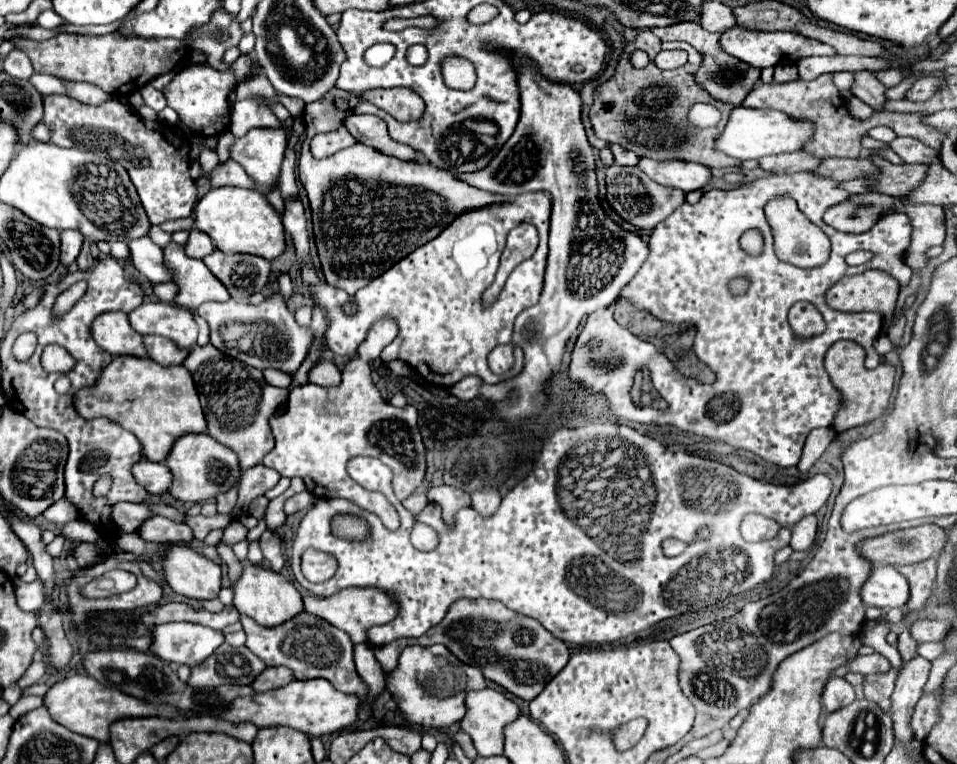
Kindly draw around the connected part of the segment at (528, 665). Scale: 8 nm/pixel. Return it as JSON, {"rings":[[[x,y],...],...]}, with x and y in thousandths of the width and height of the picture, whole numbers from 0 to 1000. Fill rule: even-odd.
{"rings":[[[482,784],[469,795],[469,802],[463,808],[459,818],[448,823],[444,834],[438,836],[415,836],[406,844],[392,847],[392,860],[400,876],[400,881],[409,881],[415,873],[415,860],[425,844],[465,844],[480,865],[488,870],[501,873],[505,868],[505,884],[515,894],[524,897],[528,904],[536,907],[546,918],[559,915],[567,899],[592,870],[595,849],[592,844],[578,834],[563,813],[557,813],[549,805],[542,805],[521,787],[513,784]]]}

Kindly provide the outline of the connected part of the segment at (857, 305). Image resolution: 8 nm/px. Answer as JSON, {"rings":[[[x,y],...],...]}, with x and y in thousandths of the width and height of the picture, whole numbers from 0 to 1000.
{"rings":[[[918,352],[882,363],[864,381],[862,397],[881,407],[916,407],[925,418],[933,412],[939,373]]]}

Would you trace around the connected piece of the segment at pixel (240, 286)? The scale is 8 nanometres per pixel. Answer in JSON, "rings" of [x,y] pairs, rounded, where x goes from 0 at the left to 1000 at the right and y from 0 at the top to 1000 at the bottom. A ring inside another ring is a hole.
{"rings":[[[227,326],[212,342],[220,357],[237,376],[246,394],[256,394],[264,384],[273,381],[283,360],[281,342],[266,334],[237,334]]]}

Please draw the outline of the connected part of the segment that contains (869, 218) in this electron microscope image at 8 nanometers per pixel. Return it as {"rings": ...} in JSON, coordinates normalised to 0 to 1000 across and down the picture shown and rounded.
{"rings":[[[914,250],[893,255],[885,266],[873,268],[862,276],[862,292],[881,305],[908,302],[910,295],[927,276],[941,276],[944,266],[935,258],[921,255]]]}

